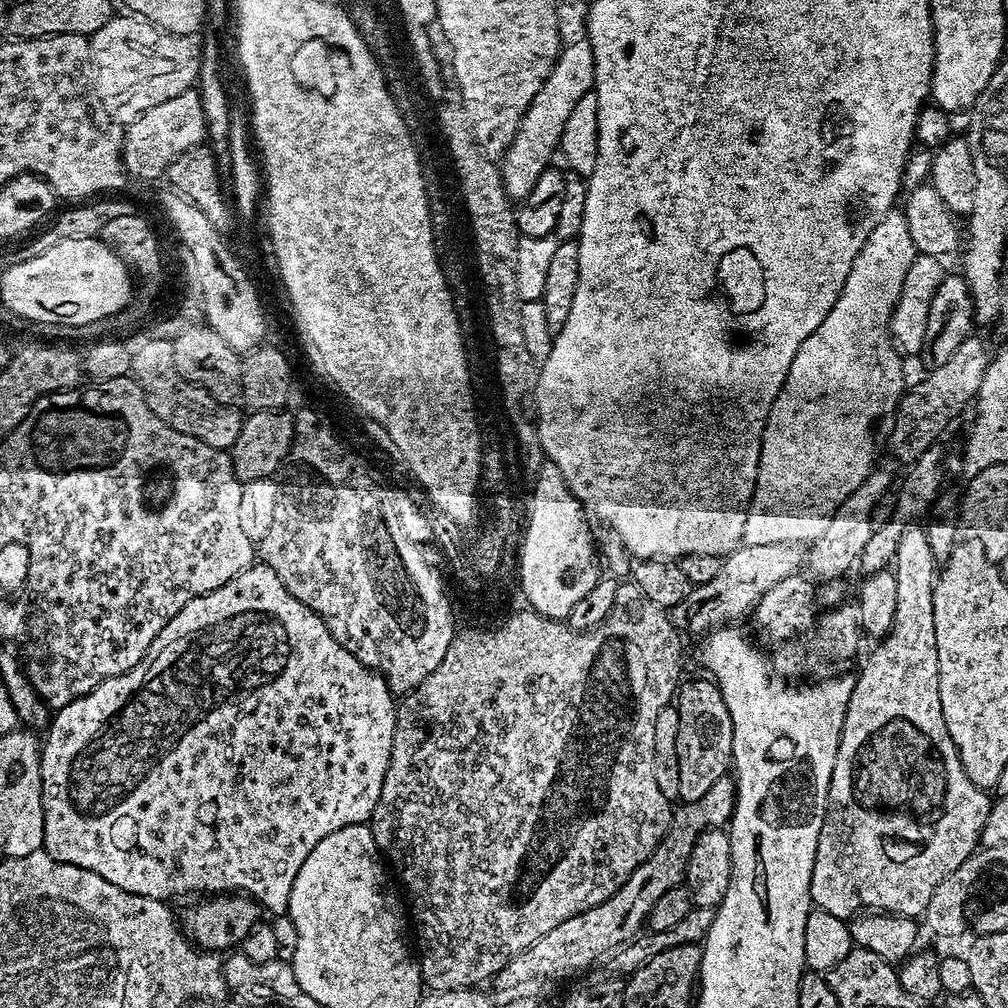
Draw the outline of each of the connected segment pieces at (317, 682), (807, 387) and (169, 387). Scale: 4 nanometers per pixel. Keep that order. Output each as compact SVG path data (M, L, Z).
M263 562L253 563L252 567L247 568L242 574L238 574L230 582L226 582L218 590L208 592L205 596L194 598L182 606L182 610L165 628L154 638L154 642L148 648L148 652L138 661L129 672L123 672L121 676L110 678L102 682L90 694L70 702L64 708L55 709L50 723L47 725L46 733L48 737L43 737L40 750L40 777L42 778L42 806L44 807L44 846L43 851L48 852L58 862L73 864L79 868L90 870L106 882L114 882L122 890L130 894L142 894L155 900L172 902L175 896L192 896L195 892L200 894L243 894L251 896L261 909L272 911L272 914L284 914L288 911L288 899L290 890L294 890L294 878L298 878L298 870L302 870L302 862L310 858L310 850L326 838L326 834L334 834L334 830L342 830L342 826L351 824L368 824L372 819L374 806L378 806L378 794L382 794L382 782L386 778L386 766L390 762L390 750L394 742L394 726L396 725L397 701L394 693L388 686L387 680L379 672L367 668L363 662L350 650L346 650L330 634L328 627L322 622L320 615L314 610L310 610L290 590L282 584L282 578L274 574L268 565Z
M896 210L889 212L886 218L882 218L882 222L878 222L878 226L874 226L874 230L870 234L870 238L866 238L862 250L858 250L858 258L854 258L854 266L850 266L850 275L842 285L842 294L838 294L838 302L834 302L834 306L830 306L830 314L826 314L826 318L822 318L822 326L818 326L818 330L814 330L814 334L810 334L810 338L806 338L806 342L802 342L798 346L798 354L794 354L794 358L790 360L790 374L786 374L786 382L770 410L762 434L758 482L754 486L754 494L746 514L743 543L750 546L796 544L798 540L796 538L796 516L821 516L821 518L833 516L838 510L838 506L842 506L842 502L846 502L846 498L850 498L850 494L854 494L854 490L858 490L858 486L862 486L862 482L874 470L872 459L876 456L876 444L872 441L872 423L879 416L886 415L887 412L889 414L895 413L900 397L906 391L906 383L904 384L905 361L896 350L896 345L888 330L888 323L892 317L894 306L900 300L902 282L906 282L906 270L910 270L910 266L915 262L917 255L916 247L910 238L910 232L905 226L903 215Z
M153 338L147 340L140 349L137 347L133 351L131 375L143 390L150 410L176 432L190 434L206 442L206 446L231 450L240 433L241 413L236 413L235 407L219 404L206 389L191 384L178 374L172 342Z

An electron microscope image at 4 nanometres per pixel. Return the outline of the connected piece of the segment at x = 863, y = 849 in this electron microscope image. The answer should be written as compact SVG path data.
M919 523L909 524L902 530L891 571L897 580L893 625L888 635L875 645L877 648L869 654L860 677L857 675L852 685L810 878L812 904L845 922L865 910L923 917L938 882L954 874L977 851L980 831L994 803L985 789L975 788L966 778L960 756L946 730L938 690L932 602L938 561Z

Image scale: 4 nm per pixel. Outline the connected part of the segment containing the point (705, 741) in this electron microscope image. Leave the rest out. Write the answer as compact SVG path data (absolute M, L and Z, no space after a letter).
M685 679L674 697L674 707L678 710L678 797L683 802L698 802L733 767L730 712L726 710L720 687L711 679L703 679Z

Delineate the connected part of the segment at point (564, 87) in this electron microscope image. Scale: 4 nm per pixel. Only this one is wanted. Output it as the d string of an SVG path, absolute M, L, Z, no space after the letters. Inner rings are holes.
M580 38L580 40L572 43L570 46L565 45L561 49L560 55L556 57L555 66L552 67L541 90L534 96L534 101L528 107L528 111L519 124L518 134L515 135L514 142L508 148L507 154L500 164L503 188L511 201L519 202L523 200L526 194L534 188L539 174L542 174L551 165L553 161L551 160L552 154L554 156L559 147L562 129L566 124L566 120L570 118L570 113L574 110L575 103L595 87L593 74L593 50L586 38Z

